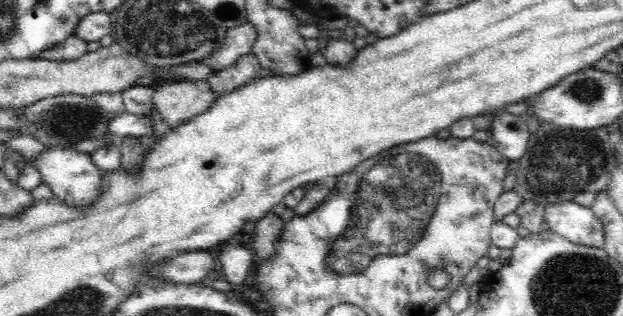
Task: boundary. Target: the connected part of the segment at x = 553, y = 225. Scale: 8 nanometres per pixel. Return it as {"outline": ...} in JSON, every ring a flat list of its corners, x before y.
{"outline":[[572,201,549,203,545,206,543,217,554,234,570,240,582,247,606,247,605,229,602,220,594,214,591,207]]}

